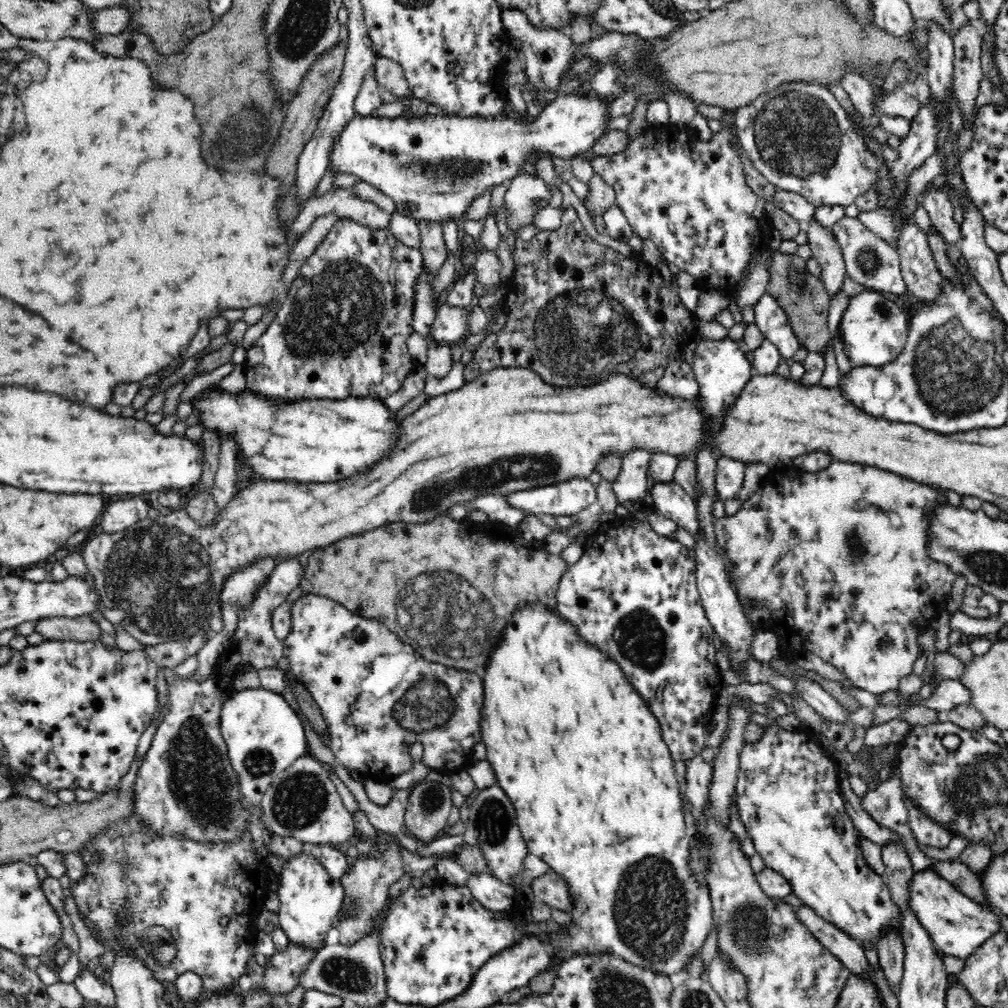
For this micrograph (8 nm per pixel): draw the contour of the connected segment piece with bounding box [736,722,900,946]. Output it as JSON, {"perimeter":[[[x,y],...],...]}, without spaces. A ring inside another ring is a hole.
{"perimeter":[[[774,722],[772,726],[764,726],[764,736],[758,742],[746,744],[742,754],[740,754],[740,774],[738,774],[738,784],[736,784],[736,808],[738,808],[740,822],[744,824],[748,836],[752,838],[758,856],[764,860],[764,866],[774,870],[774,872],[778,872],[790,884],[792,894],[796,894],[806,906],[814,908],[822,918],[826,918],[828,922],[832,922],[838,928],[842,928],[854,940],[862,940],[862,946],[864,946],[864,942],[874,942],[876,944],[878,942],[878,934],[882,932],[882,928],[888,928],[888,926],[898,926],[900,928],[900,912],[898,912],[898,908],[892,902],[892,896],[890,896],[888,886],[884,884],[884,878],[878,876],[874,870],[870,870],[866,866],[866,862],[864,862],[864,856],[862,856],[862,852],[858,848],[858,834],[860,832],[854,826],[854,822],[852,822],[852,818],[850,818],[850,814],[848,814],[848,810],[844,806],[844,802],[848,798],[842,796],[842,792],[838,788],[838,772],[840,772],[840,766],[836,764],[834,758],[824,756],[824,752],[818,746],[818,740],[814,740],[808,734],[786,732],[780,726],[776,726],[776,722]]]}

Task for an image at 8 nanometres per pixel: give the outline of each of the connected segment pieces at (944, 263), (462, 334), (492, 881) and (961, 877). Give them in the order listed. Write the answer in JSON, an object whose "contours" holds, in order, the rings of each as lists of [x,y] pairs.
{"contours":[[[[932,224],[932,230],[928,232],[926,240],[928,240],[928,248],[930,248],[932,256],[934,256],[934,262],[936,262],[938,270],[940,270],[942,278],[944,278],[950,286],[954,286],[954,288],[968,290],[966,278],[956,270],[956,266],[954,266],[954,264],[950,262],[950,258],[948,258],[948,252],[946,252],[946,238],[936,230],[934,224]]],[[[440,306],[436,314],[436,322],[432,324],[432,336],[438,342],[444,344],[454,344],[454,342],[464,342],[466,340],[466,328],[470,322],[470,312],[468,308],[462,306]]],[[[488,870],[472,872],[468,878],[468,888],[478,898],[478,902],[482,906],[486,906],[488,910],[502,910],[504,912],[514,904],[516,888],[512,884],[502,882]]],[[[960,858],[952,860],[952,862],[946,862],[946,860],[930,860],[928,870],[932,870],[938,878],[944,878],[946,882],[952,882],[964,896],[976,900],[978,904],[990,906],[990,904],[984,900],[978,874],[972,872],[972,870],[968,868],[968,864],[962,862]]]]}

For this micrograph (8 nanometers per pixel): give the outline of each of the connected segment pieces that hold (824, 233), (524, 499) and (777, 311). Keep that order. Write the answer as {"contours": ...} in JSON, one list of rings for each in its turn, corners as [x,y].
{"contours":[[[[818,220],[804,228],[808,230],[808,246],[812,248],[812,258],[816,258],[818,264],[822,266],[820,280],[822,280],[824,292],[832,300],[836,298],[836,294],[842,292],[844,276],[848,274],[842,248],[836,244],[832,236],[832,228],[824,228]]],[[[572,476],[564,482],[554,482],[548,486],[520,490],[506,496],[510,506],[524,510],[532,516],[568,516],[578,518],[592,502],[596,502],[596,488],[584,476]]],[[[764,294],[756,302],[754,312],[756,312],[756,326],[770,342],[776,344],[784,362],[790,362],[796,356],[796,350],[800,350],[802,346],[780,302],[772,294]]]]}

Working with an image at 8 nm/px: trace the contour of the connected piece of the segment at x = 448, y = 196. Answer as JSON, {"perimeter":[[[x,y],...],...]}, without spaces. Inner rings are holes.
{"perimeter":[[[574,92],[574,94],[568,96],[568,98],[564,98],[564,96],[552,96],[550,102],[548,102],[548,106],[542,110],[542,114],[540,114],[534,122],[516,120],[516,118],[506,116],[506,114],[510,114],[510,110],[508,110],[508,112],[502,112],[502,110],[500,110],[500,114],[490,114],[488,118],[486,118],[486,116],[462,116],[462,114],[440,112],[438,116],[426,114],[424,118],[418,118],[418,116],[414,114],[414,116],[408,116],[408,118],[392,118],[392,120],[388,120],[388,118],[374,118],[372,114],[370,114],[370,116],[366,116],[366,114],[354,114],[354,116],[348,120],[348,124],[346,124],[344,128],[340,128],[340,134],[334,134],[334,136],[332,136],[332,150],[328,152],[328,162],[330,162],[330,168],[328,168],[328,170],[340,172],[340,174],[354,174],[354,176],[358,176],[360,180],[364,180],[364,182],[376,186],[378,190],[382,190],[386,196],[392,198],[396,214],[404,214],[404,216],[408,216],[408,218],[414,218],[414,220],[418,220],[420,224],[422,224],[422,222],[430,222],[430,224],[442,226],[442,224],[446,224],[446,222],[450,222],[450,220],[462,220],[462,218],[466,218],[466,214],[468,214],[472,202],[474,202],[476,198],[480,198],[488,188],[498,186],[498,184],[502,184],[502,182],[512,182],[512,180],[520,174],[520,168],[528,162],[528,158],[534,156],[534,152],[548,152],[548,156],[558,156],[558,158],[562,158],[562,160],[570,160],[570,158],[574,158],[574,156],[578,156],[578,154],[592,152],[594,144],[608,132],[608,122],[610,122],[610,118],[608,118],[608,108],[610,108],[610,98],[598,98],[596,92],[592,92],[592,94],[588,94],[588,96],[578,96],[578,92]]]}

